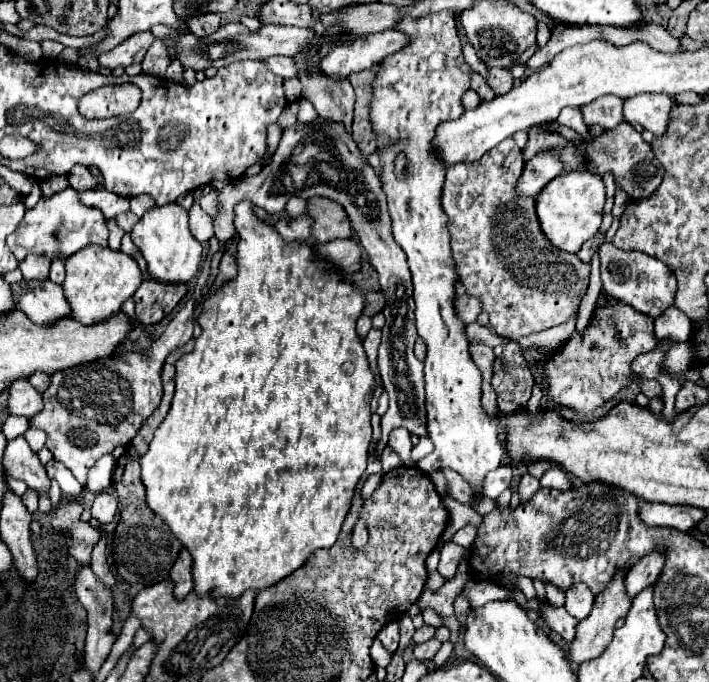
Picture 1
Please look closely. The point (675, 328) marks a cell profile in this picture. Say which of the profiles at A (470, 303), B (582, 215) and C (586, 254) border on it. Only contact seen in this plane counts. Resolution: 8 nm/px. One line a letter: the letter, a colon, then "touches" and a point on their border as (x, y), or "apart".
A: apart
B: apart
C: apart

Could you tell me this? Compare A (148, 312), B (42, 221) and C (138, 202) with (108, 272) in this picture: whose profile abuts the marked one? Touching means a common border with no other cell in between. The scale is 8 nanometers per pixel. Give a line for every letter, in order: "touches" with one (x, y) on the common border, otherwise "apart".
A: touches (139, 285)
B: touches (84, 247)
C: apart

